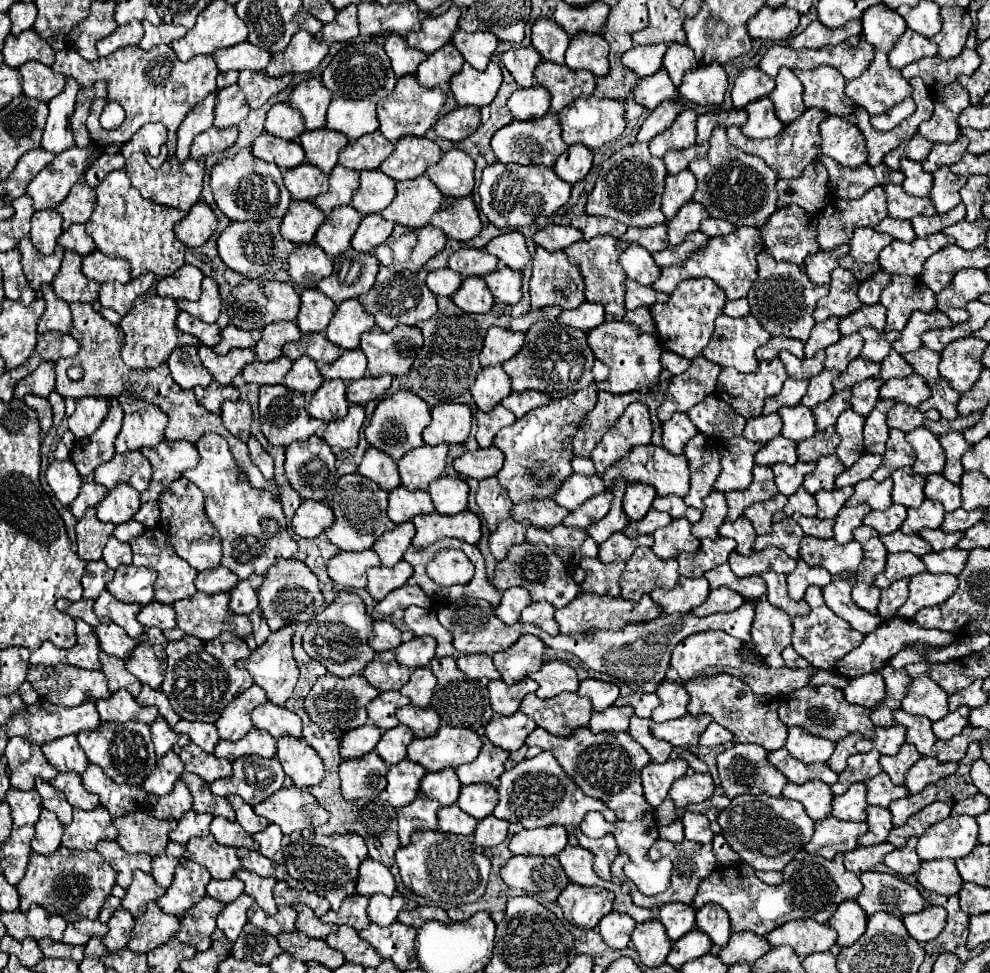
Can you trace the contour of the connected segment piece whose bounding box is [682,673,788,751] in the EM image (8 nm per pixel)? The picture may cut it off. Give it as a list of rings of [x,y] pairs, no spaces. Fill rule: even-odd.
[[[728,673],[692,679],[682,685],[690,695],[690,701],[686,705],[690,715],[700,715],[700,713],[712,715],[718,725],[722,725],[734,733],[734,739],[738,743],[756,743],[756,745],[764,747],[766,751],[776,751],[776,749],[784,747],[788,727],[784,723],[780,723],[780,719],[778,719],[778,699],[776,697],[756,695],[748,687],[748,683],[744,683],[740,677],[734,677]]]

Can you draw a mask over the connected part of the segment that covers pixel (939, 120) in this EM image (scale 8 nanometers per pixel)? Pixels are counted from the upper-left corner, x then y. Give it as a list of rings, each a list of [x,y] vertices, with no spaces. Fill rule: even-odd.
[[[958,81],[942,87],[934,95],[932,117],[920,125],[918,133],[934,143],[954,143],[960,135],[956,119],[966,107],[970,107],[970,95]]]

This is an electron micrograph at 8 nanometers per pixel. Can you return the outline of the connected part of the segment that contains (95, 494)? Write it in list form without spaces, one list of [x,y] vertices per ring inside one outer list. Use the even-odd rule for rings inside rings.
[[[94,481],[82,483],[78,497],[76,497],[76,499],[72,501],[72,505],[70,505],[72,515],[74,515],[76,519],[82,519],[82,517],[84,517],[84,511],[86,511],[88,507],[94,507],[104,495],[106,495],[104,485],[98,485],[98,483],[94,483]]]

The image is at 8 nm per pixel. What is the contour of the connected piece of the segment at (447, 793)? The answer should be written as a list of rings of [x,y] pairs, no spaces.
[[[448,767],[436,773],[426,773],[420,781],[420,791],[436,799],[440,805],[452,805],[460,795],[460,781],[454,769]]]

